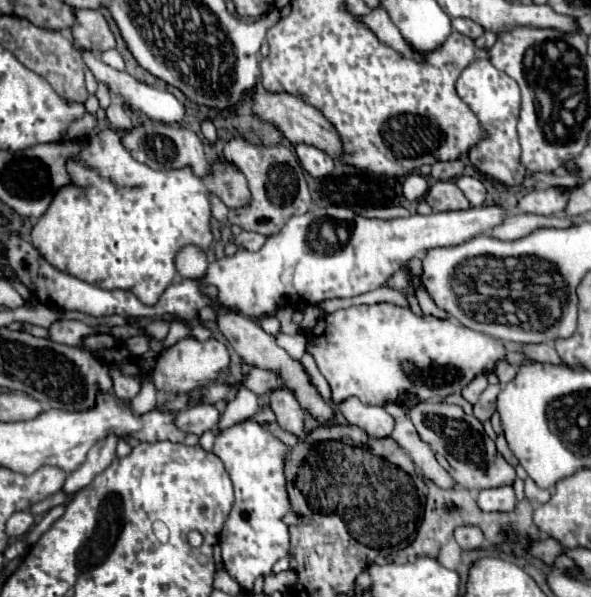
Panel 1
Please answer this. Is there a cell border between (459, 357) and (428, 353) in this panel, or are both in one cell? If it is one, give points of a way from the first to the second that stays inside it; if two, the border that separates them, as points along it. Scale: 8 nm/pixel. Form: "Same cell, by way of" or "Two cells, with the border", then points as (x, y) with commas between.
Same cell, by way of (444, 350)

